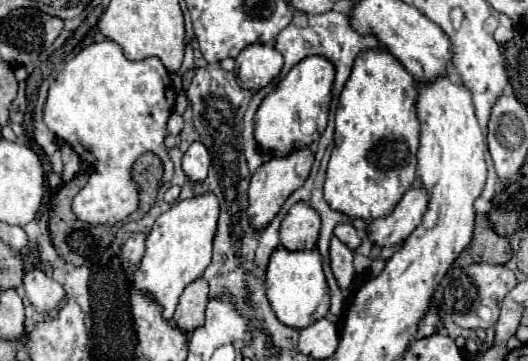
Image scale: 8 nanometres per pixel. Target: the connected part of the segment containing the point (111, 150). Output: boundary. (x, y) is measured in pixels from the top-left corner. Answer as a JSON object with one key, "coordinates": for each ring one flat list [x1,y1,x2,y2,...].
{"coordinates":[[111,40,95,42,83,48,73,60,69,60,63,66,55,82,49,86,43,117,57,138,71,144,73,150,95,168,93,176,89,176,87,186,73,200,73,212,77,214,77,218,81,218,83,222,117,224,125,220,129,214,133,214,139,208,139,186,133,182,131,170,133,162,145,152,153,152,163,160,165,166,163,182,169,182,173,178,173,162,165,146,167,120,173,112,173,106,175,106,175,90,163,62,159,58,145,58,141,62,131,62,123,56,121,48]]}

